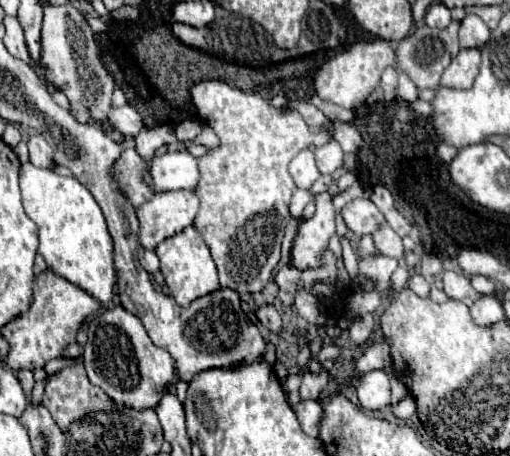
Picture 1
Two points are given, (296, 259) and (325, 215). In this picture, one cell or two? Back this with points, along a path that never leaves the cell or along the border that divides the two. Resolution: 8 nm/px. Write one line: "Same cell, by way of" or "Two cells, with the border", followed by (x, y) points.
Same cell, by way of (316, 222)

